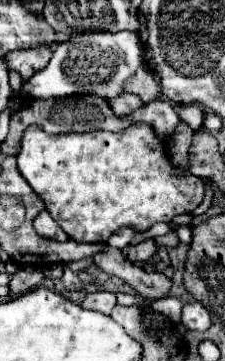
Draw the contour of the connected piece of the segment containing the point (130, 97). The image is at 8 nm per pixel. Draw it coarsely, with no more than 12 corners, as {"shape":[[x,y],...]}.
{"shape":[[118,93],[108,103],[116,115],[144,105],[138,95]]}

